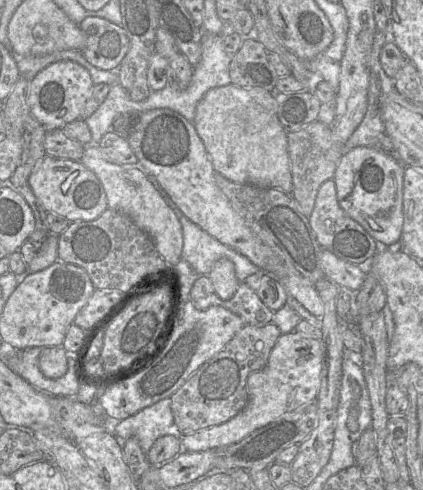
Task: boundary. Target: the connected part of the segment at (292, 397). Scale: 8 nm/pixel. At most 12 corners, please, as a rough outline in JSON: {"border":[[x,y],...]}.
{"border":[[281,334],[227,422],[182,436],[183,450],[230,446],[316,401],[322,339]]}

